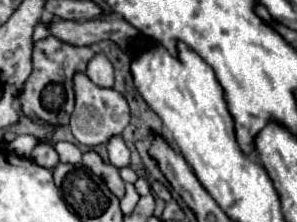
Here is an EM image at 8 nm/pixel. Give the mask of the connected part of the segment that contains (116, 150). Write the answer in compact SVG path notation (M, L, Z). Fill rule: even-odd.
M113 135L109 141L107 141L107 151L109 151L109 161L115 165L115 167L127 167L129 165L129 149L123 141L121 135Z

